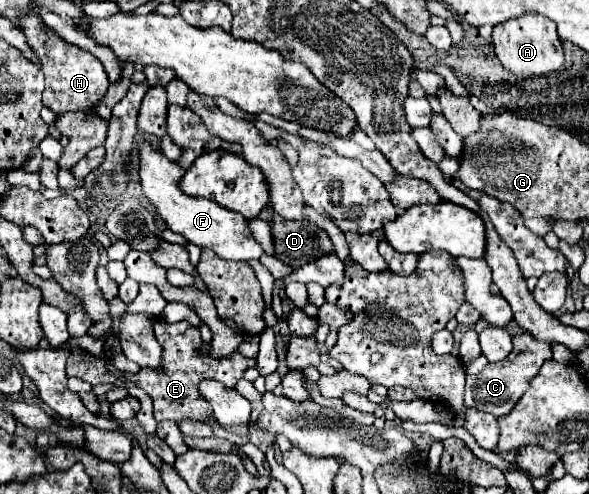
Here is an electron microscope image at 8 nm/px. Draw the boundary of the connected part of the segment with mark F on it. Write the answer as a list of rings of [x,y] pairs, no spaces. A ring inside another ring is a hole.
[[[140,139],[138,159],[140,159],[142,193],[174,233],[180,233],[186,241],[202,249],[212,249],[222,259],[248,261],[248,259],[258,259],[262,255],[262,247],[250,235],[246,217],[242,217],[240,213],[226,211],[222,209],[222,205],[214,201],[202,197],[188,197],[180,193],[180,179],[184,177],[186,171],[176,161],[166,159],[154,143],[150,143],[148,139]]]

